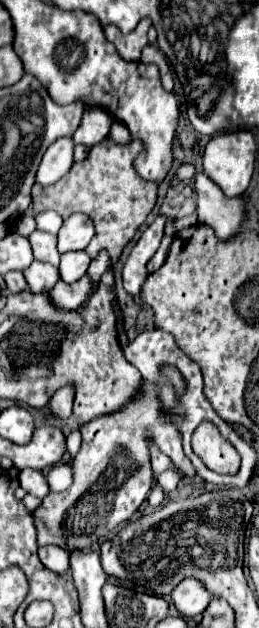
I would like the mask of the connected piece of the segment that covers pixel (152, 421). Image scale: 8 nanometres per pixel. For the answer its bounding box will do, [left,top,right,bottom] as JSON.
[32,380,194,550]

